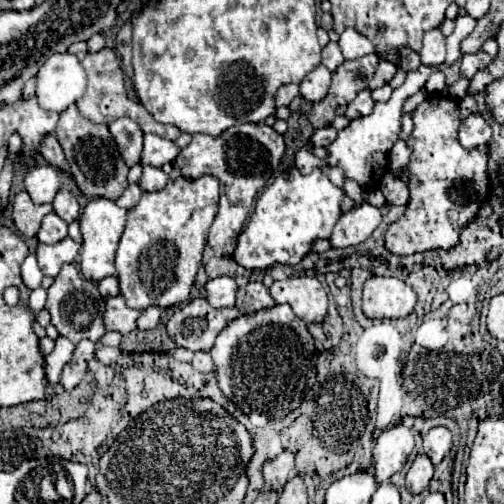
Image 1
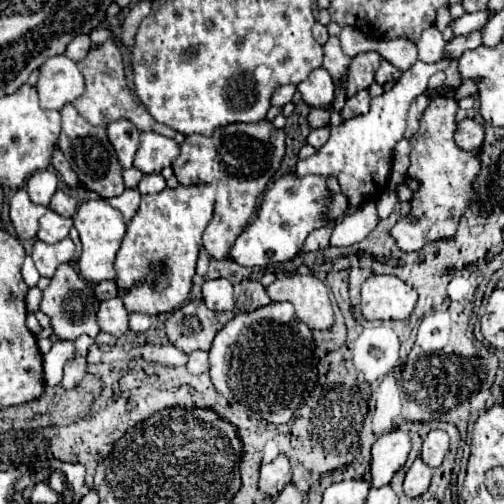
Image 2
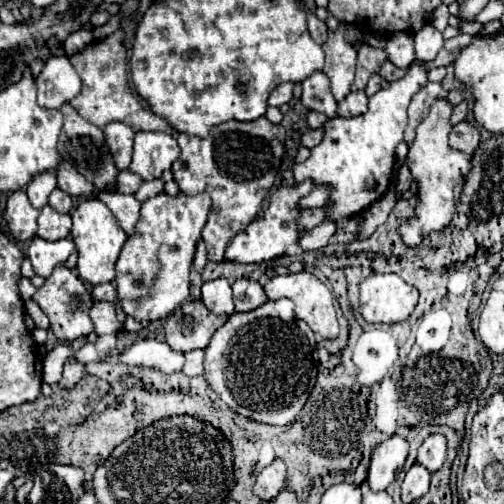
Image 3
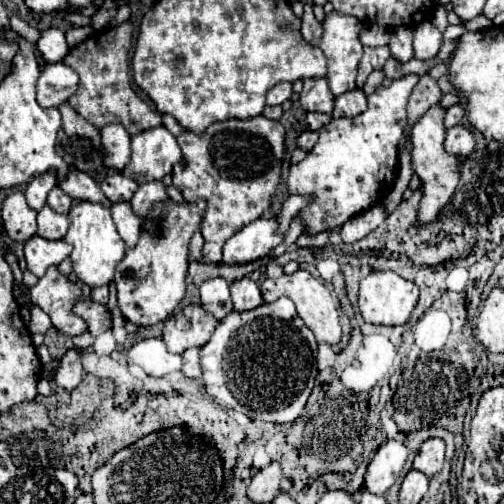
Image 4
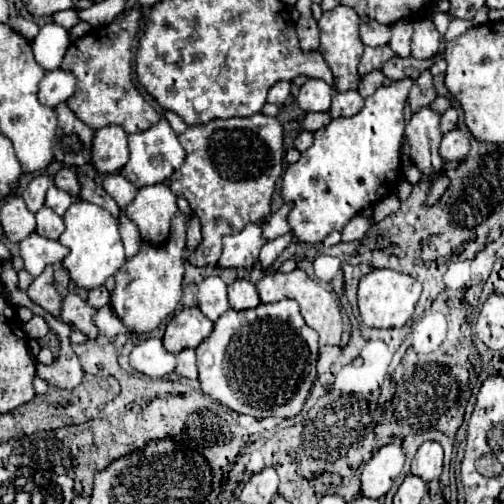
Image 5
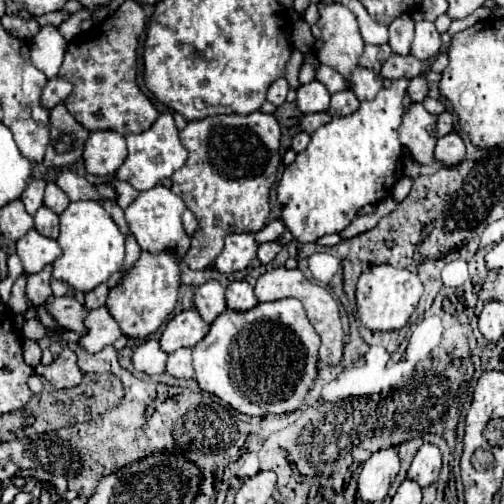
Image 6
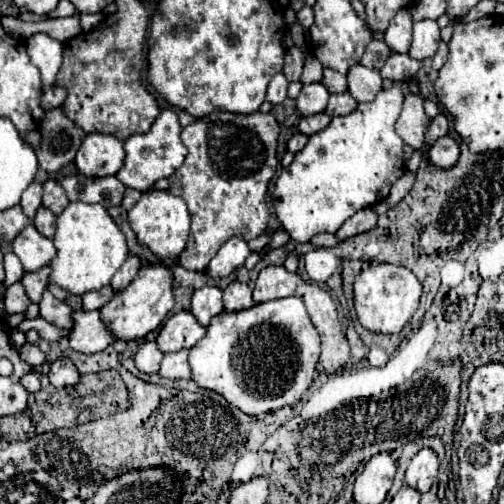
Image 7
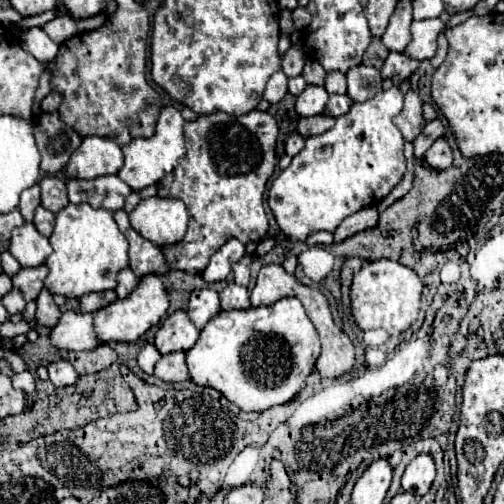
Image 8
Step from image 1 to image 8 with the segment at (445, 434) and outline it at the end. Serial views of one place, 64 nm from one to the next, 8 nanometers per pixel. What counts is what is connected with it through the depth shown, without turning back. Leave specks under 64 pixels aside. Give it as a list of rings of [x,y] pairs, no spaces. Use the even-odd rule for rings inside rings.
[[[420,454],[408,464],[402,476],[402,490],[412,492],[416,498],[420,498],[430,490],[434,476],[436,476],[436,468],[432,456]]]

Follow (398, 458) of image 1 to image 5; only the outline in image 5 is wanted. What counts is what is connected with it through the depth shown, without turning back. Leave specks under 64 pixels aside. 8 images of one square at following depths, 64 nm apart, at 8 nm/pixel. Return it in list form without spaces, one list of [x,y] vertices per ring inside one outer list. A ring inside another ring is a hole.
[[[386,444],[382,446],[372,460],[364,466],[362,472],[362,496],[380,500],[390,490],[394,478],[400,474],[404,466],[404,452],[398,444]]]

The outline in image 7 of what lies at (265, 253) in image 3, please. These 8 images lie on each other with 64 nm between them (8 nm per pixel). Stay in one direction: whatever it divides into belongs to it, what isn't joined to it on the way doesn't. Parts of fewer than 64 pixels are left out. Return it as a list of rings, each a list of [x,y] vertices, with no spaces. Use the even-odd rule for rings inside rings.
[[[232,236],[220,250],[218,254],[210,260],[206,274],[210,274],[212,278],[224,278],[230,272],[234,272],[238,266],[244,264],[244,260],[248,258],[250,248],[242,238]]]

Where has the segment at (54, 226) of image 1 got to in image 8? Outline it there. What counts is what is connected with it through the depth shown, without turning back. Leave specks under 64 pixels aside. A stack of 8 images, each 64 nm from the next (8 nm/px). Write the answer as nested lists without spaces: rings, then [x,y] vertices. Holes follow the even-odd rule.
[[[44,206],[36,208],[36,216],[34,216],[34,226],[40,234],[50,236],[54,230],[54,214],[50,210],[46,210]]]

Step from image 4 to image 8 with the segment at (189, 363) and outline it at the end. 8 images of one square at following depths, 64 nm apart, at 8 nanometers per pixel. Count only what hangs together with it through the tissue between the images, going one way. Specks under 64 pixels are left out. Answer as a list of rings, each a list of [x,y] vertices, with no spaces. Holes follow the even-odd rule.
[[[172,352],[164,354],[156,366],[154,366],[154,376],[158,376],[164,382],[182,382],[188,380],[188,368],[184,362],[184,352]]]

